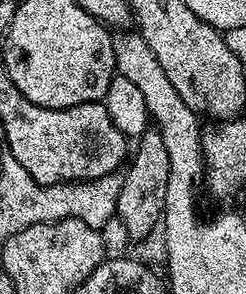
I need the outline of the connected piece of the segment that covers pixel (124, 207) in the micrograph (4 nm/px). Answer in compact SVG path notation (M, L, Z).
M149 127L143 136L138 138L133 156L126 166L127 173L122 174L123 186L115 204L117 221L123 224L123 229L131 237L147 237L151 232L156 232L163 215L165 203L165 187L169 187L169 151L165 147L165 139L161 137L155 127Z

